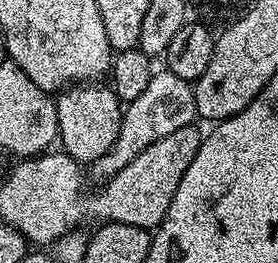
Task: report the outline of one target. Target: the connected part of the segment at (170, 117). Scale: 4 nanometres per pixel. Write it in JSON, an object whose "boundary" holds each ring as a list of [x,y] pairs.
{"boundary":[[[169,71],[155,72],[148,88],[123,108],[120,135],[116,135],[116,143],[112,143],[112,147],[108,147],[108,151],[104,151],[104,155],[92,163],[95,175],[98,179],[105,179],[116,171],[124,171],[124,167],[128,167],[128,163],[132,163],[132,159],[144,151],[144,147],[156,143],[156,139],[164,139],[164,135],[172,135],[172,131],[180,127],[194,125],[195,121],[193,84]]]}

